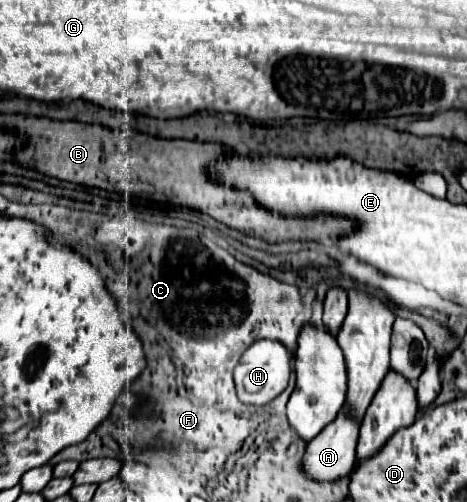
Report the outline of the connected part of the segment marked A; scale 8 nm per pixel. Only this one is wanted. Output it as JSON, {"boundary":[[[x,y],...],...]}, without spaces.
{"boundary":[[[342,409],[338,413],[336,421],[332,421],[320,435],[316,435],[308,443],[308,447],[302,455],[302,473],[306,475],[306,479],[336,481],[342,477],[350,477],[350,473],[354,471],[354,465],[356,465],[356,441],[358,441],[358,423],[354,423]]]}

